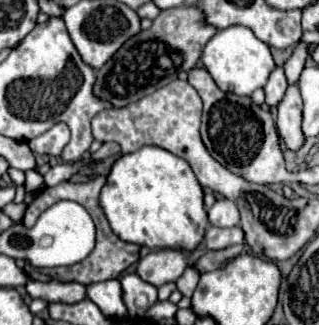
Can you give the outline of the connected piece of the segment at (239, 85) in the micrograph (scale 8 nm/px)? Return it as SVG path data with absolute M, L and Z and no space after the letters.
M231 25L227 29L217 31L205 45L201 61L205 69L211 73L213 81L223 91L231 91L237 95L251 95L257 87L263 87L271 69L275 67L269 47L261 39L257 39L251 29L241 25Z

